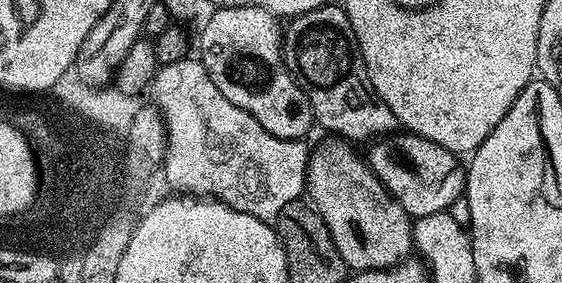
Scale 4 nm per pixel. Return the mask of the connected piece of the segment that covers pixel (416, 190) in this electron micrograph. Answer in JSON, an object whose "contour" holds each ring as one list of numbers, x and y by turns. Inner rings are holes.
{"contour":[[389,133,372,145,366,151,369,169,408,215,417,217,447,211,454,200,465,194,466,167,463,162,460,164,461,156,457,152,442,149,442,145,411,133]]}

